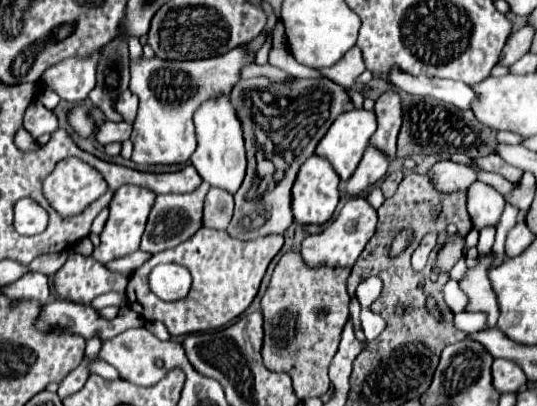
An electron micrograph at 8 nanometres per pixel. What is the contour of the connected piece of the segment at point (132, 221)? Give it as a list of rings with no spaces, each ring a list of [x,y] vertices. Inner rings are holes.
[[[122,186],[118,192],[114,194],[114,198],[110,202],[110,218],[104,226],[102,242],[92,254],[92,258],[98,258],[98,262],[102,262],[102,264],[138,250],[138,242],[142,238],[142,230],[144,230],[146,218],[150,214],[150,206],[154,204],[154,198],[156,198],[150,190],[142,190],[136,186]],[[118,192],[128,192],[128,194],[118,194]]]

